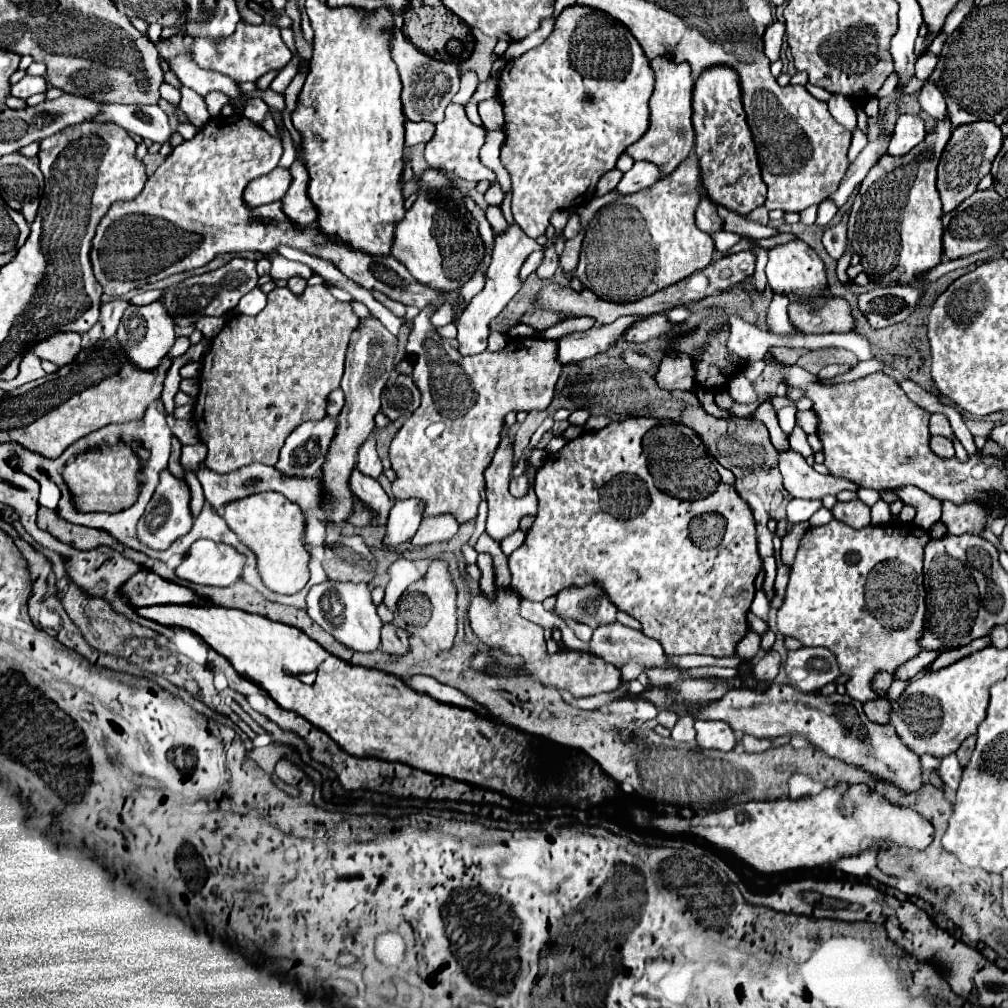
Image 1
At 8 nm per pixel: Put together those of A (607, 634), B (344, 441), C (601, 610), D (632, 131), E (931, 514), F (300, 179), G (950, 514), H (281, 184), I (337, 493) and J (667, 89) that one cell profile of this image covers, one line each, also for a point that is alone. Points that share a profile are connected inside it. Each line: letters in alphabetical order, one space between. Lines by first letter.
A
B I
C
D
E
F
G
H
J

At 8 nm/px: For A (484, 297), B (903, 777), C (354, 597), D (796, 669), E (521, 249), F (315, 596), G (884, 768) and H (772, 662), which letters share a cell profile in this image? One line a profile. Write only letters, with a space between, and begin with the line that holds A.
A E
B G
C F
D
H

